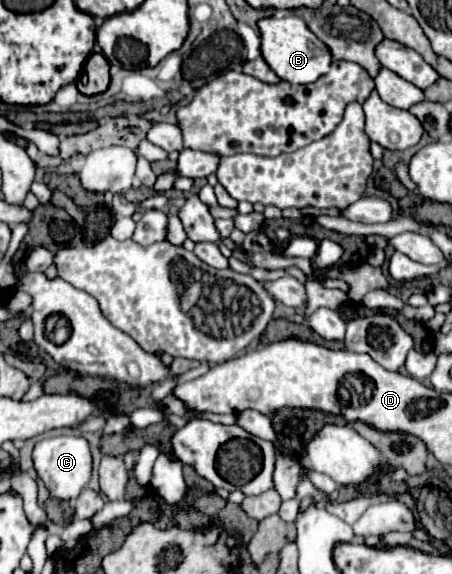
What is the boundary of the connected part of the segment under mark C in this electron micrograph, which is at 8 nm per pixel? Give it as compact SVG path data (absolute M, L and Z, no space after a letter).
M53 436L35 444L33 466L53 498L75 500L91 478L91 452L83 436Z

